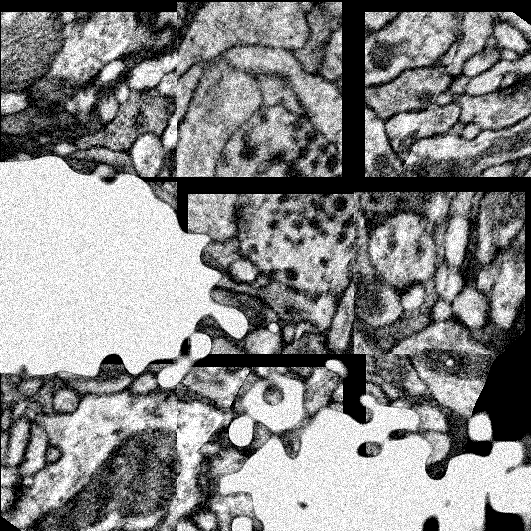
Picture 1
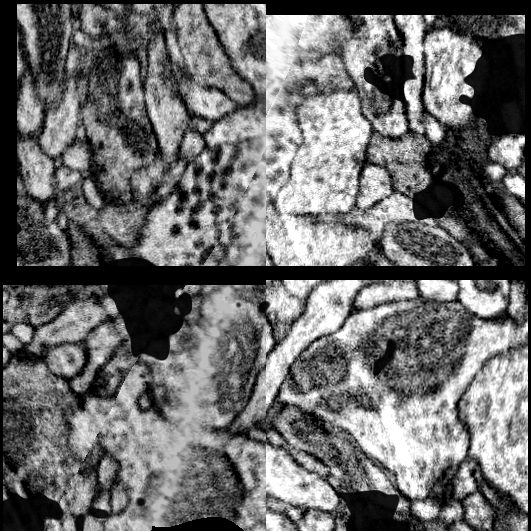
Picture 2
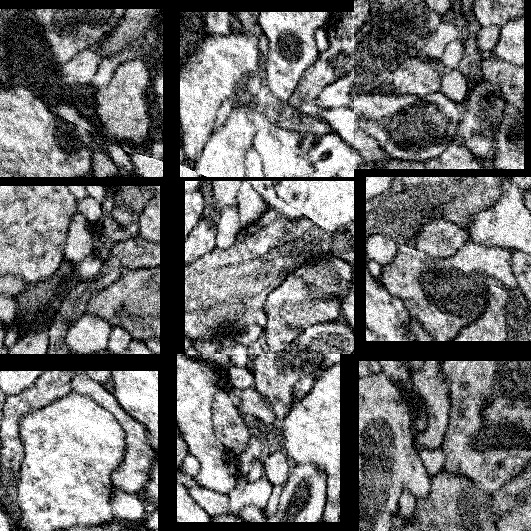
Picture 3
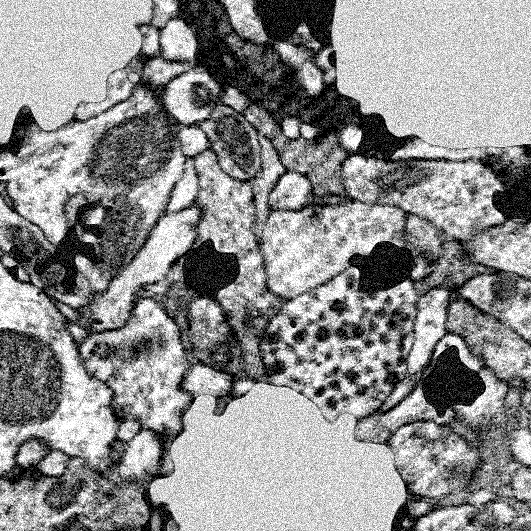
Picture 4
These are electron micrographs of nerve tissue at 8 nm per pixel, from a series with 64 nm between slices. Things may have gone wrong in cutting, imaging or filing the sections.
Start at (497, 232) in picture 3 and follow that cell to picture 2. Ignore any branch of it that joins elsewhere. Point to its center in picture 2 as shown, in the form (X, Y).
(65, 361)

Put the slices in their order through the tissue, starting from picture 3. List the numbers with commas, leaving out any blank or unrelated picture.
3, 1, 4, 2

